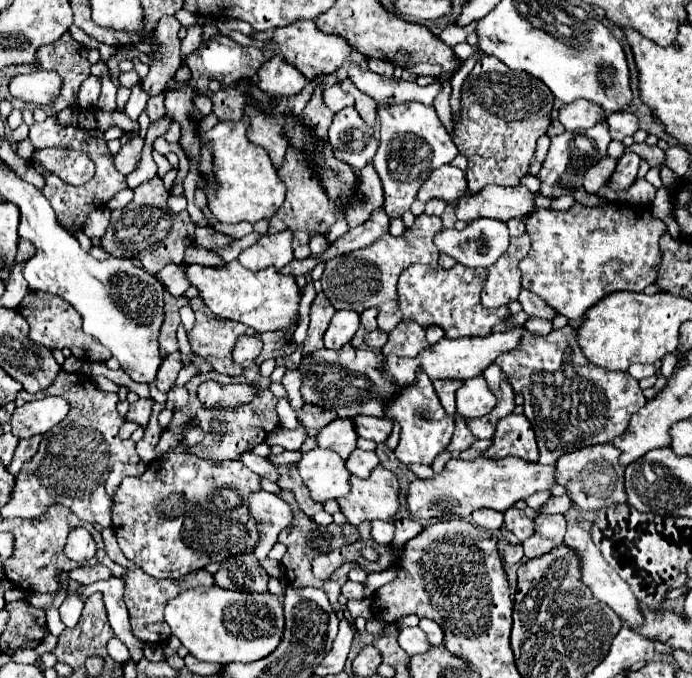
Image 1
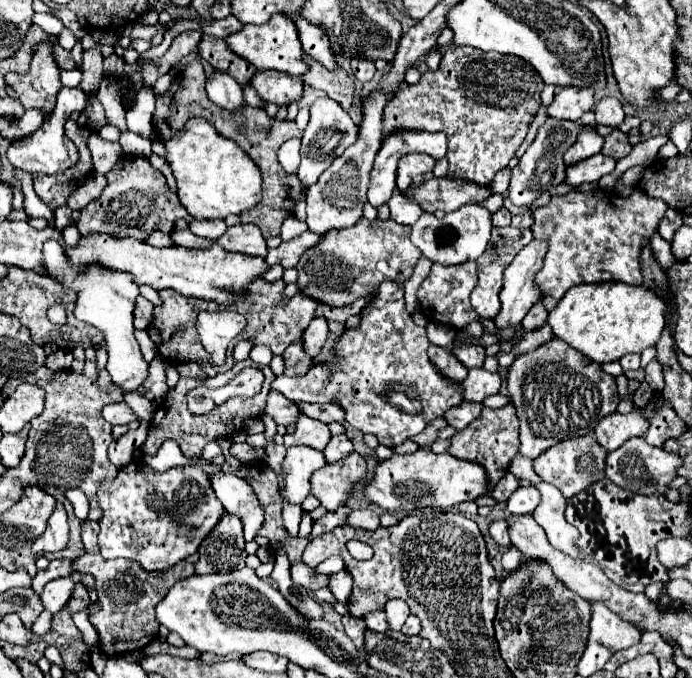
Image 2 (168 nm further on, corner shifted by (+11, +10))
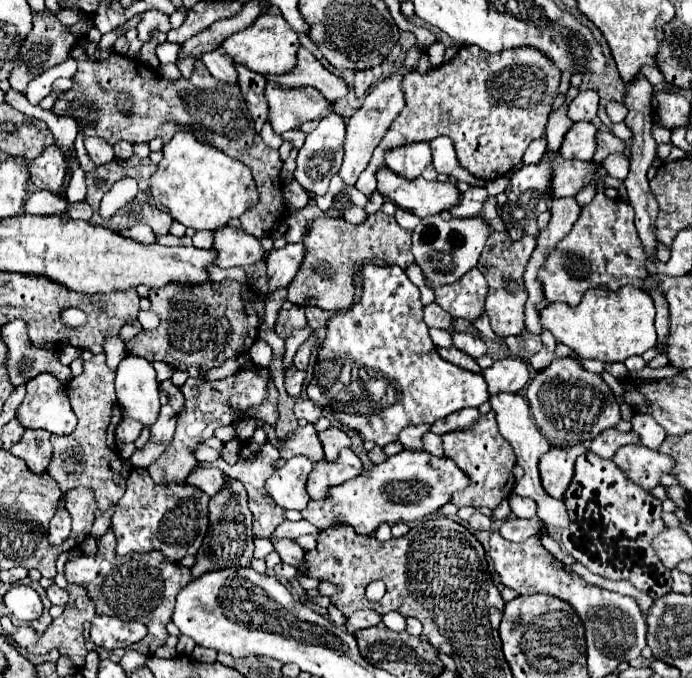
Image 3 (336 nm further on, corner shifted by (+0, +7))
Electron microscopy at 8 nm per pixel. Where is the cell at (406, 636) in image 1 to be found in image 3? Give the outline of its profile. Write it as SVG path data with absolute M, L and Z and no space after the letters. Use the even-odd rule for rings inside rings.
M359 610L355 612L351 618L347 618L347 632L357 632L361 628L369 628L369 626L375 626L375 624L381 624L381 614L375 612L375 610Z

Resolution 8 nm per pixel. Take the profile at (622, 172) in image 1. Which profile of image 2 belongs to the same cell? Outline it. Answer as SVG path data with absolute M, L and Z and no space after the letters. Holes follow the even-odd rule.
M592 155L584 161L578 161L576 165L566 167L566 177L564 183L570 187L580 187L584 183L598 181L602 175L608 175L614 171L616 161L606 155Z

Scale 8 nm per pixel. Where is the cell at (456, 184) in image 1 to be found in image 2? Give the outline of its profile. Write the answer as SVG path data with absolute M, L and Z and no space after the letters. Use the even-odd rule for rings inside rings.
M408 153L408 155L400 157L398 169L396 169L396 187L398 187L398 191L408 189L408 185L412 183L412 179L416 175L432 171L434 163L436 161L432 157L422 155L422 153Z

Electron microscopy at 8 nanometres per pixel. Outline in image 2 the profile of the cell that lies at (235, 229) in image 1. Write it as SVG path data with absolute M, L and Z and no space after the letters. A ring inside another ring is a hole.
M210 219L210 221L192 221L188 227L194 235L204 237L204 239L218 239L220 233L224 233L228 227L222 219Z

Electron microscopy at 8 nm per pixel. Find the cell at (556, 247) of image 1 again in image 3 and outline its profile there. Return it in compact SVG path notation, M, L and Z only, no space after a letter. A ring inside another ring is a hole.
M597 192L591 204L581 208L573 230L559 242L559 248L551 252L547 264L539 272L545 298L549 302L565 302L577 306L583 292L589 288L619 290L627 284L643 288L643 282L647 278L647 256L643 252L643 244L633 220L635 212L631 204L621 198L613 200L603 192Z

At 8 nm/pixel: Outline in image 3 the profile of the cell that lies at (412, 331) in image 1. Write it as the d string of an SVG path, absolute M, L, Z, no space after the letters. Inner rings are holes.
M363 266L361 270L361 276L363 276L363 296L357 304L353 304L349 310L345 312L337 312L329 324L327 324L327 338L321 342L321 350L319 350L319 356L317 356L317 364L315 364L315 376L311 380L311 384L307 386L307 396L319 404L331 418L335 418L341 426L345 428L351 428L351 430L357 430L363 440L373 440L375 444L379 446L387 446L389 442L395 442L399 440L399 432L407 426L417 426L417 424L433 424L435 420L441 420L445 416L449 416L451 412L457 412L457 410L463 410L463 408L479 408L483 402L489 400L489 392L487 392L487 384L479 374L473 374L469 370L463 370L463 368L457 368L449 362L445 362L439 354L437 354L437 348L435 344L431 342L431 336L429 336L429 328L425 326L423 322L423 304L419 300L419 288L407 278L405 270L399 268L399 266L383 266L383 268L377 268L377 266Z

